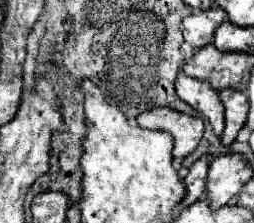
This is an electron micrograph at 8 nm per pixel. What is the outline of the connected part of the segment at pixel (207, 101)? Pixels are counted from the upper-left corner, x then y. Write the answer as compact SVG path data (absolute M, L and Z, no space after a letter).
M179 70L177 80L175 80L177 96L185 100L191 108L199 110L203 116L209 118L213 130L217 136L223 132L223 102L219 98L219 92L203 80L191 78Z

